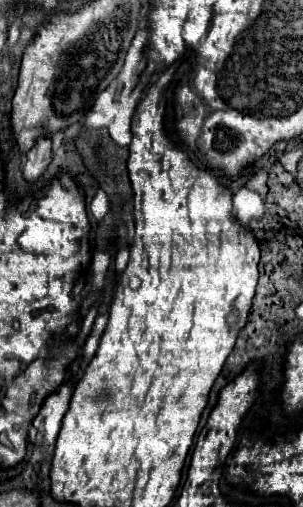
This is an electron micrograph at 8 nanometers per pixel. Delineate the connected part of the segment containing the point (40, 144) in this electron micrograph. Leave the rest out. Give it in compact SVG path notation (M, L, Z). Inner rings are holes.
M38 138L36 146L26 154L22 174L26 182L36 182L50 164L50 138Z

